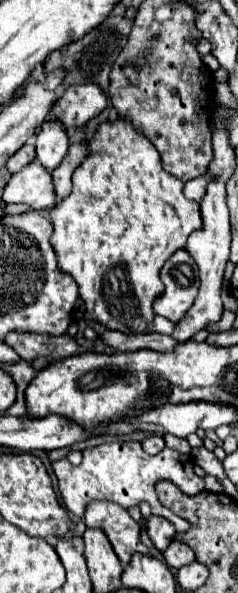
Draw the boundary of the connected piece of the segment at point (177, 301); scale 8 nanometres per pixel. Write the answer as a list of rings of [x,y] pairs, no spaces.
[[[177,250],[161,268],[165,294],[155,300],[155,314],[177,322],[193,306],[199,292],[199,270],[187,250]]]

